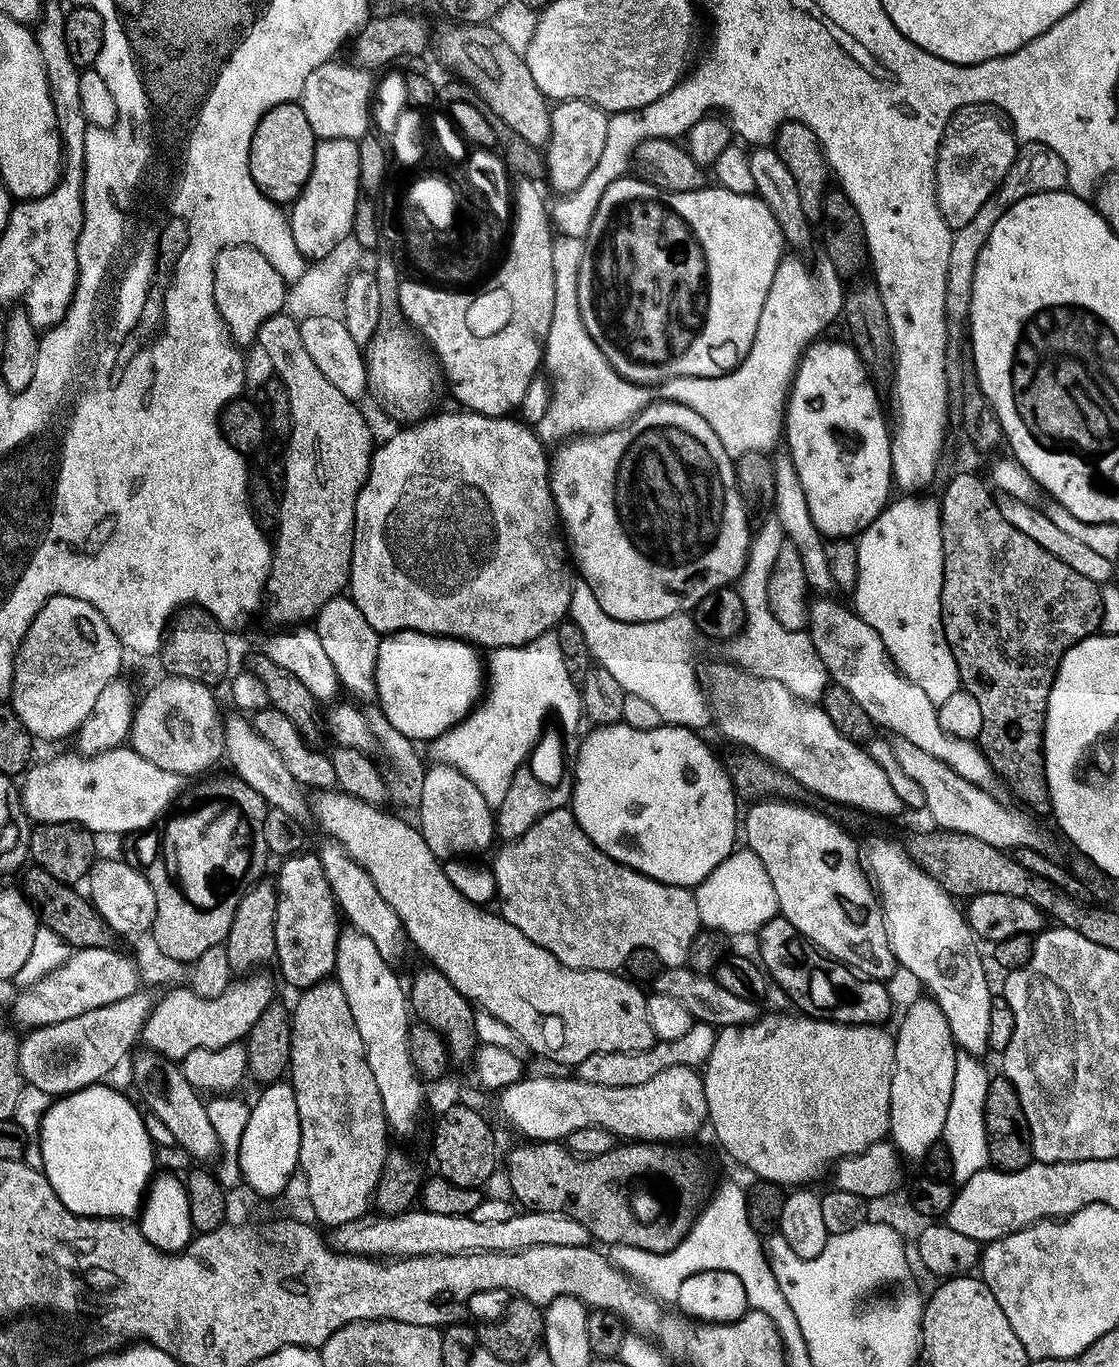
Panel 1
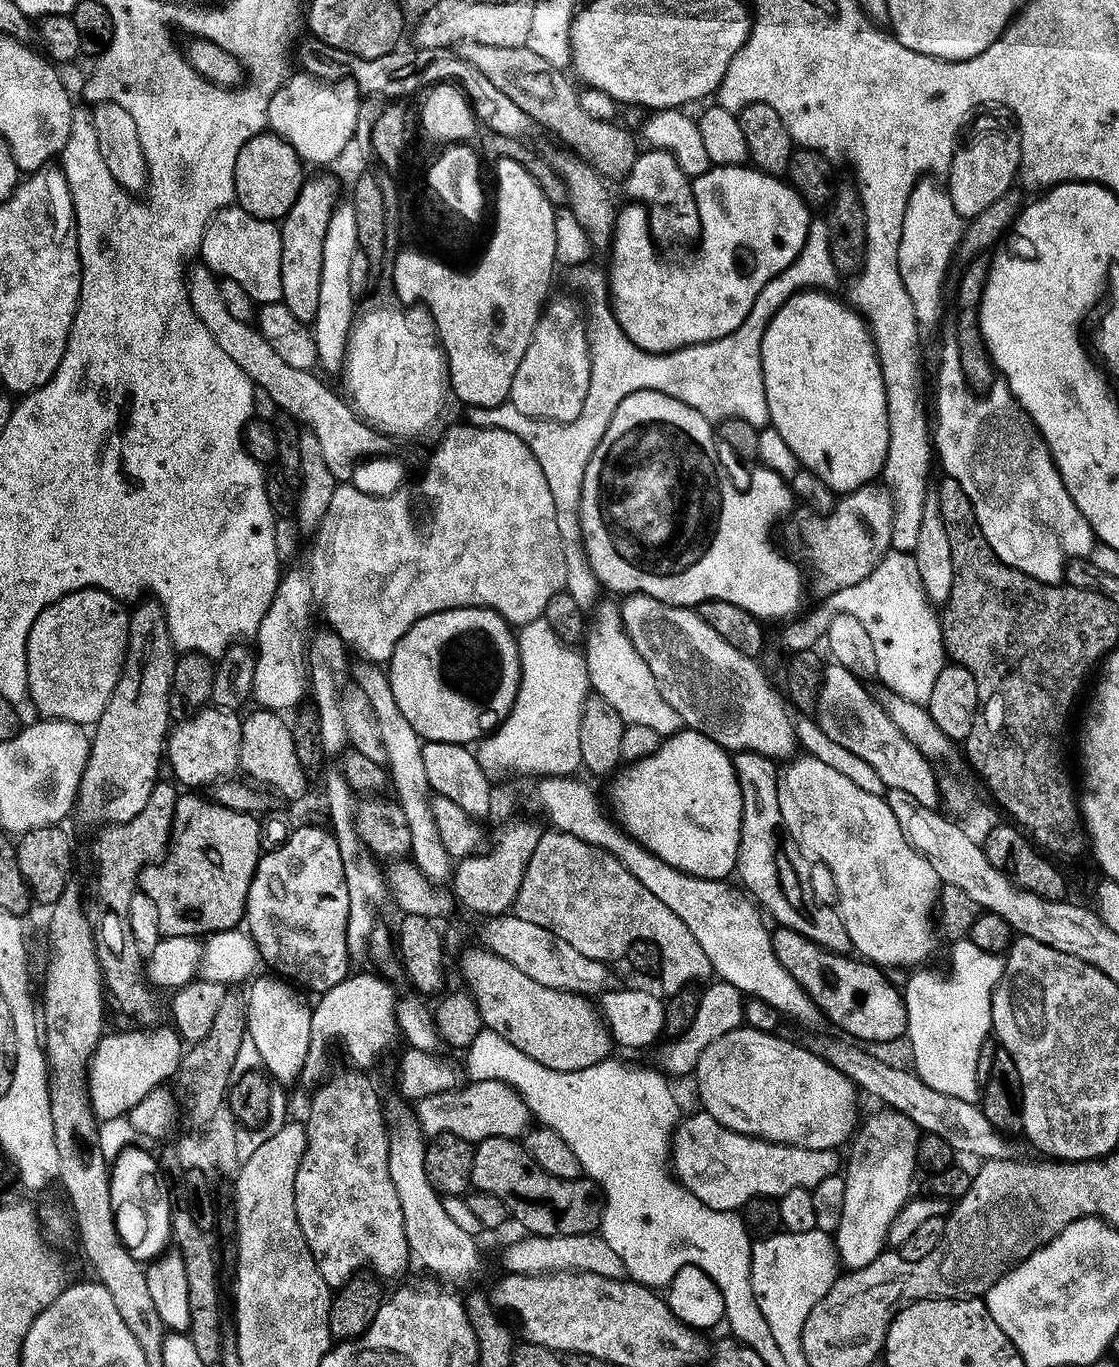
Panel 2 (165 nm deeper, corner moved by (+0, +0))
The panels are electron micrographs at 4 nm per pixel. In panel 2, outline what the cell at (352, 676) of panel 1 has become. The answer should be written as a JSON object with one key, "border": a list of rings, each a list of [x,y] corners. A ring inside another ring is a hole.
{"border":[[[360,662],[356,668],[354,682],[362,690],[362,694],[370,698],[370,710],[374,710],[378,734],[382,734],[382,746],[386,746],[386,764],[387,767],[392,767],[392,780],[396,783],[394,800],[400,804],[410,826],[410,859],[420,868],[428,881],[440,882],[438,880],[444,880],[447,876],[449,879],[454,872],[454,860],[448,855],[442,844],[441,835],[438,834],[434,800],[428,793],[426,766],[422,766],[424,744],[414,726],[410,726],[406,718],[402,718],[402,710],[398,710],[398,702],[394,702],[394,690],[390,690],[390,682],[383,667],[371,662]]]}

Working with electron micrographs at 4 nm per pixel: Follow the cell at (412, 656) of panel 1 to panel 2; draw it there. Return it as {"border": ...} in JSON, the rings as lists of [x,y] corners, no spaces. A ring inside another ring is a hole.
{"border":[[[451,608],[445,612],[435,612],[422,617],[418,622],[414,622],[414,626],[410,626],[410,630],[406,630],[406,634],[402,634],[402,638],[394,646],[392,656],[386,661],[386,675],[390,682],[390,690],[394,690],[394,702],[398,702],[398,710],[402,710],[402,718],[406,718],[410,726],[414,726],[421,741],[433,740],[468,746],[483,740],[489,732],[495,732],[497,726],[510,714],[520,685],[520,645],[514,635],[513,625],[502,619],[493,608]]]}

